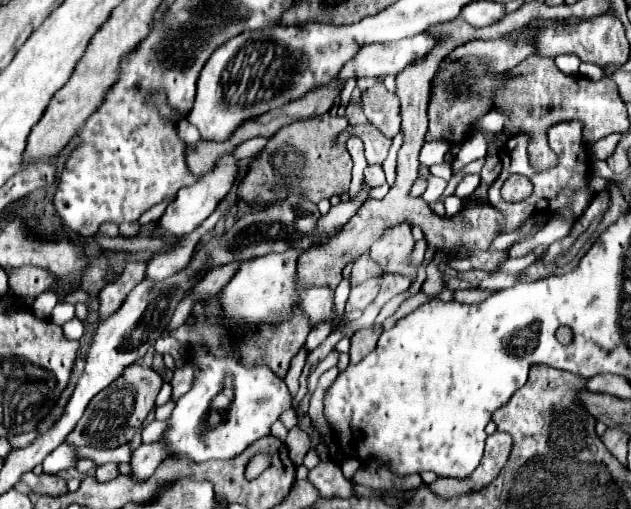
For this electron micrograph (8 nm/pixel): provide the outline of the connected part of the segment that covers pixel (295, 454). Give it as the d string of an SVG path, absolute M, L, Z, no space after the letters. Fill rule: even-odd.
M295 426L289 430L284 443L290 451L290 459L294 461L294 465L302 465L302 459L310 449L310 437L306 435L306 432Z

